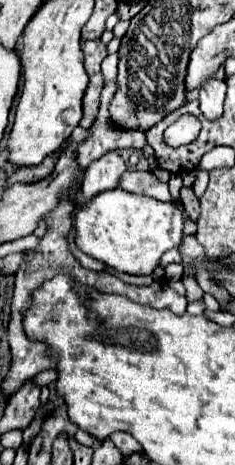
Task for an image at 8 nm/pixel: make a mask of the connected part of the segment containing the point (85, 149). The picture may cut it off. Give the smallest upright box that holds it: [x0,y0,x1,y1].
[75,80,147,172]

